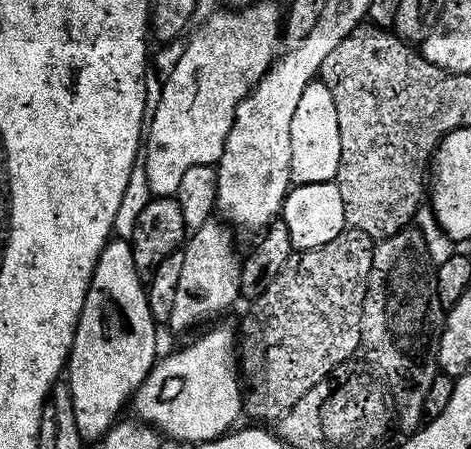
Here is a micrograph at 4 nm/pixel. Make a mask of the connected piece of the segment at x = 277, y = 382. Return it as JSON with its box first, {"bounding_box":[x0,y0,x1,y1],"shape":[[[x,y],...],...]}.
{"bounding_box":[238,230,376,419],"shape":[[[345,230],[343,235],[330,241],[330,245],[322,245],[322,249],[293,254],[266,293],[249,306],[252,308],[244,319],[244,328],[238,331],[238,366],[246,392],[242,411],[247,418],[249,415],[252,419],[283,419],[310,389],[314,389],[314,385],[335,376],[336,370],[347,359],[354,358],[356,350],[361,350],[364,306],[375,252],[376,243],[366,233]]]}

